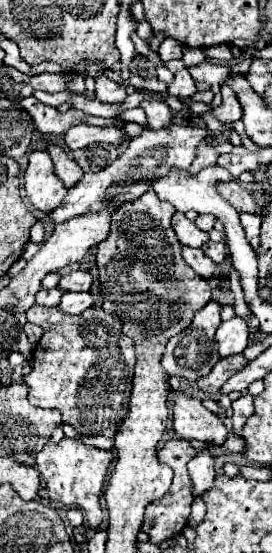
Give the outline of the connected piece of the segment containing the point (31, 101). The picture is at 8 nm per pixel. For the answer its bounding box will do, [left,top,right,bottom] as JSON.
[21,97,125,135]

